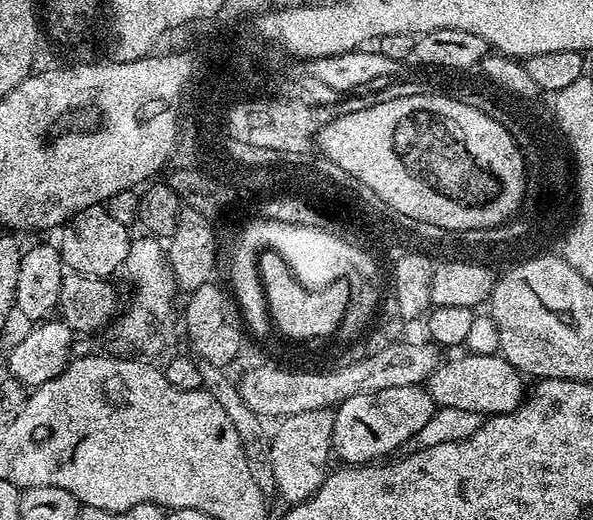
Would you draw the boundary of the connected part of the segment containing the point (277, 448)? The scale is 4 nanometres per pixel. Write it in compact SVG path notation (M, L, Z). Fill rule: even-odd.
M331 408L305 411L285 416L270 438L270 456L274 468L278 495L285 498L287 504L302 503L310 499L322 487L328 473L328 457L332 455L334 442L335 417Z

